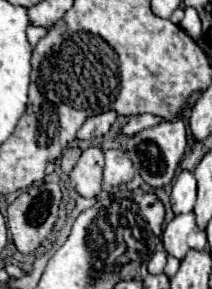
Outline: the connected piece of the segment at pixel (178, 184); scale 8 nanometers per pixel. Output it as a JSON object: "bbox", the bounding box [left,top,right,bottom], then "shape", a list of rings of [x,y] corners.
{"bbox":[170,171,196,215],"shape":[[[182,171],[176,177],[170,201],[172,201],[172,211],[176,215],[192,211],[194,201],[196,201],[196,179],[194,179],[194,175],[190,171]]]}

